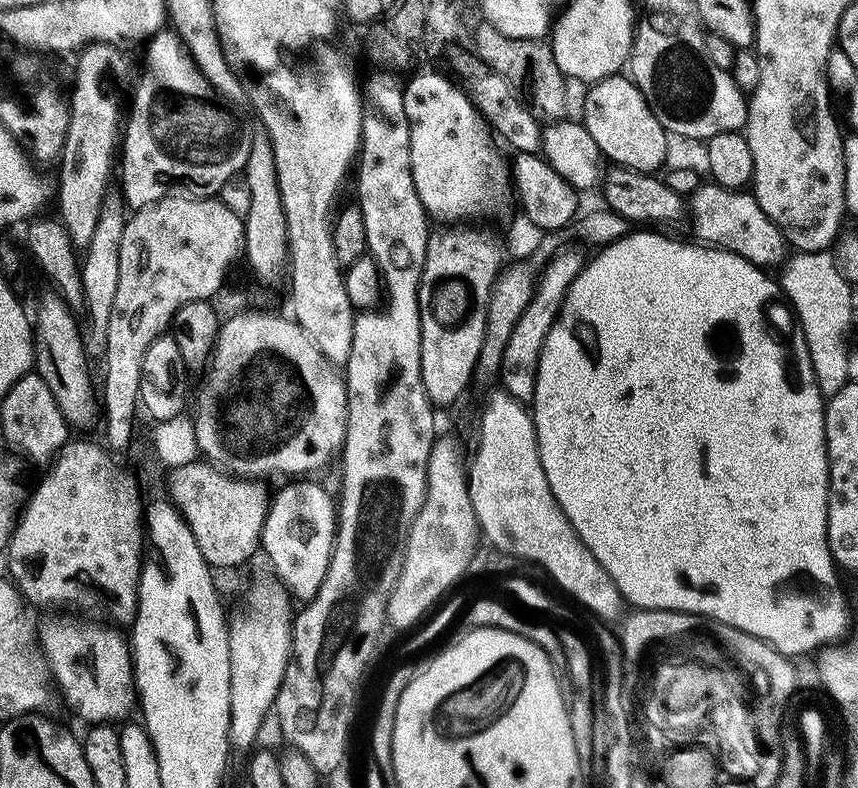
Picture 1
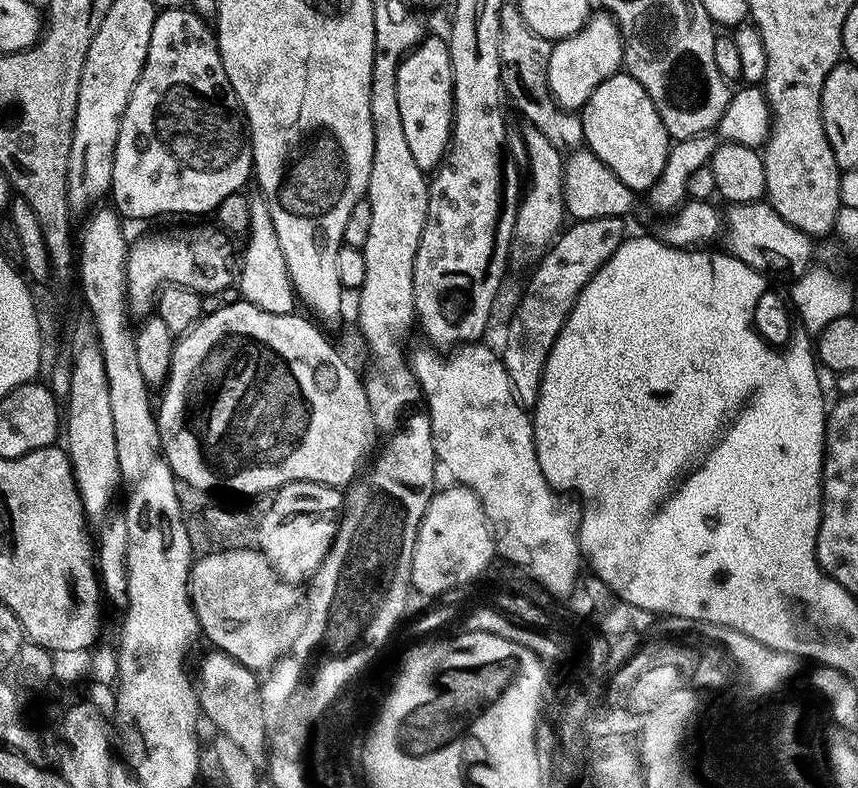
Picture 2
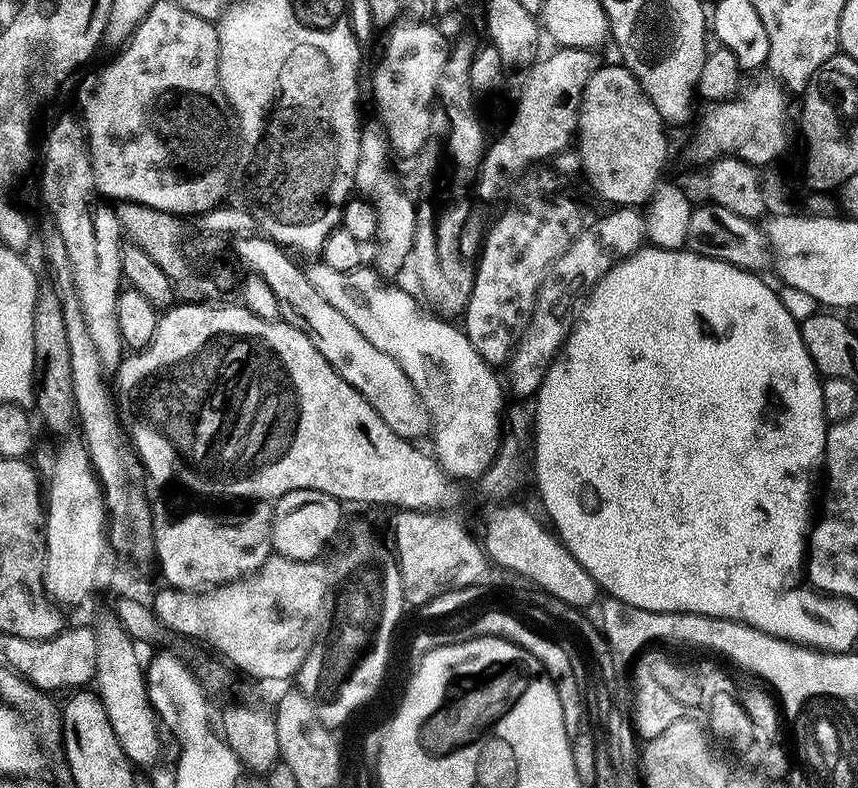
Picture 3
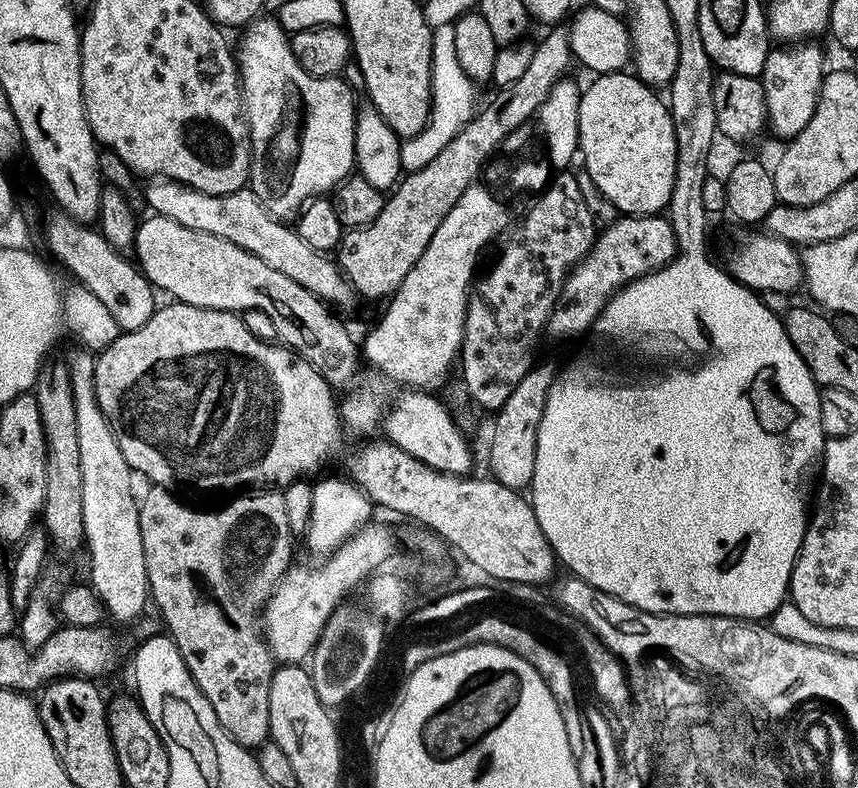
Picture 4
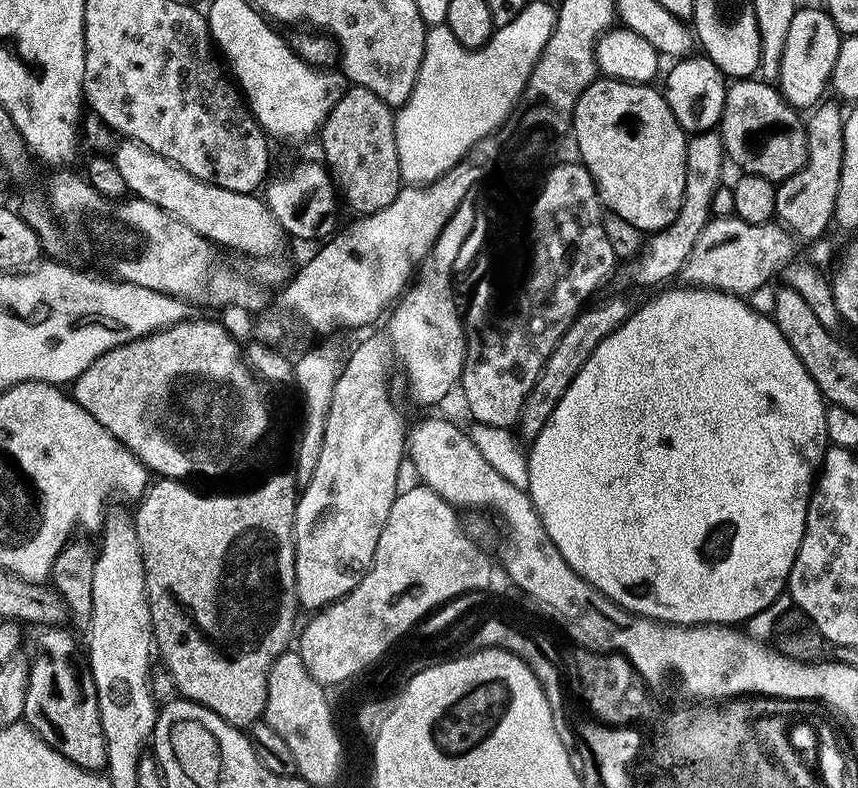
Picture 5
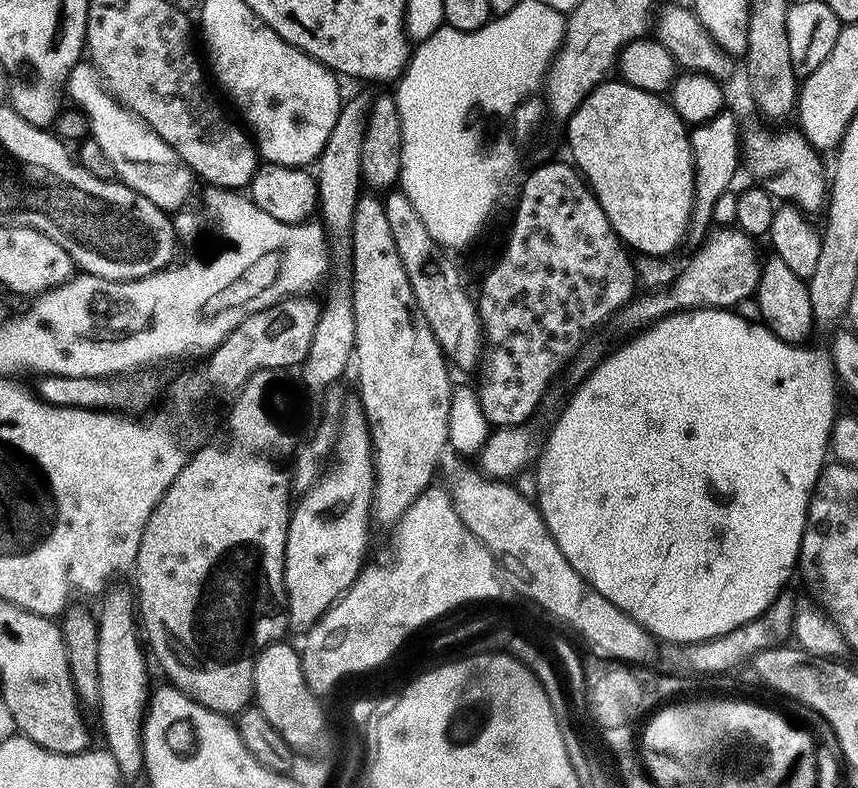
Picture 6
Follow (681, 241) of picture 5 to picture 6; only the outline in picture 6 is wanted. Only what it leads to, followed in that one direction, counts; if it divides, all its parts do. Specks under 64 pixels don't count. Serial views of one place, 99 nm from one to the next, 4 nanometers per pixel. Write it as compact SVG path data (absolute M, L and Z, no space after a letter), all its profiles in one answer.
M723 110L716 116L695 125L691 129L688 141L692 147L692 165L696 175L690 236L691 239L694 238L696 242L700 242L713 227L712 215L718 198L729 192L733 187L732 179L735 178L736 171L742 168L742 124L736 121L734 113Z

